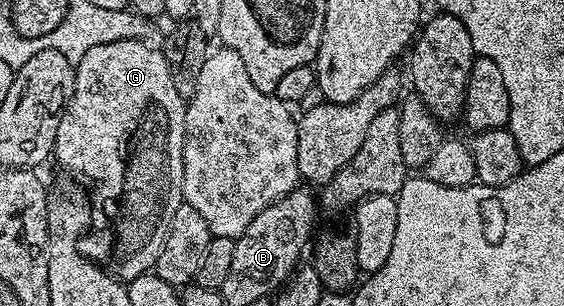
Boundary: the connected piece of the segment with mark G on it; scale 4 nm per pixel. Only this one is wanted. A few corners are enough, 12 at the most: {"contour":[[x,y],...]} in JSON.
{"contour":[[154,43],[75,64],[53,160],[111,223],[84,256],[154,269],[183,199],[185,98]]}

